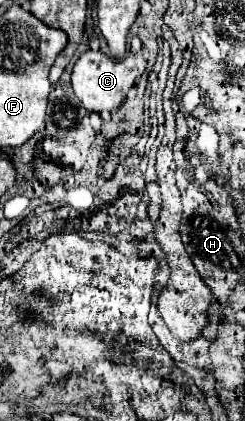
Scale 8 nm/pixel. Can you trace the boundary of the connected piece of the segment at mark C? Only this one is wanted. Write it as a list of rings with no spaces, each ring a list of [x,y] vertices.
[[[133,39],[131,41],[131,47],[125,55],[125,59],[117,61],[117,59],[111,59],[107,57],[105,53],[101,51],[85,51],[75,67],[73,67],[73,73],[71,73],[71,83],[73,83],[73,91],[77,95],[77,99],[83,103],[83,107],[89,111],[89,113],[101,113],[101,111],[117,111],[121,107],[121,103],[125,101],[129,89],[137,83],[137,79],[143,75],[145,71],[145,57],[141,53],[141,41],[139,39]]]

